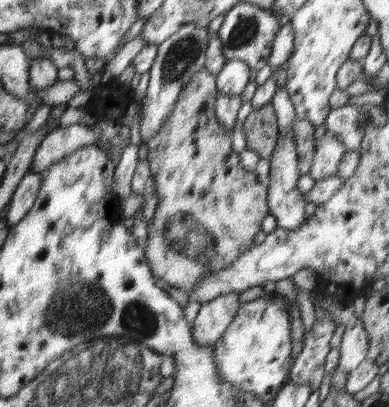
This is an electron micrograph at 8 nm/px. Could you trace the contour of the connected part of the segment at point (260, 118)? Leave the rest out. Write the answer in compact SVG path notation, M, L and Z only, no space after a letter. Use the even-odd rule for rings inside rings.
M271 102L253 108L243 123L246 148L254 150L260 157L270 157L279 139L280 129Z

